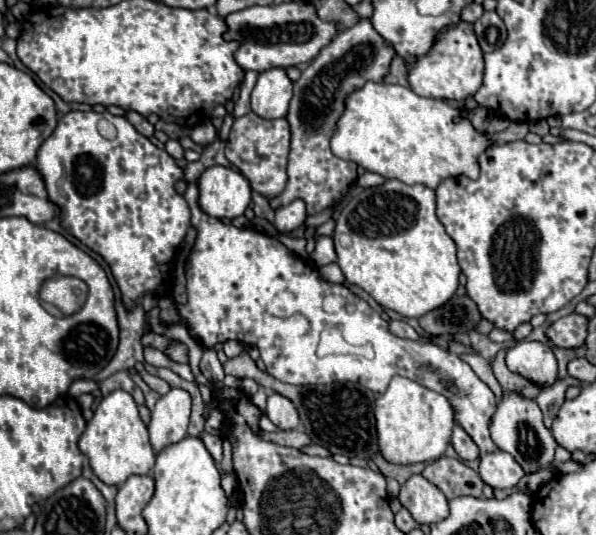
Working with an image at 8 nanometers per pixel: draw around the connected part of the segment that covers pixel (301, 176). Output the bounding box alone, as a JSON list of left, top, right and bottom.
[269,19,393,215]

